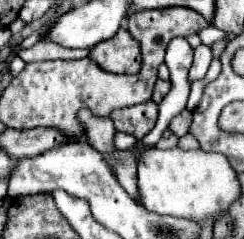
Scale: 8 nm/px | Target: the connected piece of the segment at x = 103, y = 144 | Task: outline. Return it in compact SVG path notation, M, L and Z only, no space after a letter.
M88 109L78 113L82 125L86 127L86 135L90 145L100 153L114 153L114 125L110 119L98 119Z

